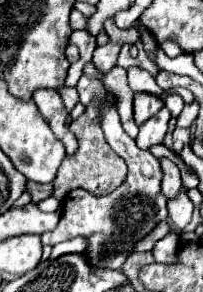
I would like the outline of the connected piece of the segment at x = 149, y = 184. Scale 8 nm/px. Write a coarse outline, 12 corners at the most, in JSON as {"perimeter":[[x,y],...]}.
{"perimeter":[[101,107],[107,143],[127,163],[109,195],[63,199],[43,245],[87,237],[93,269],[121,269],[163,221],[163,171]]}

